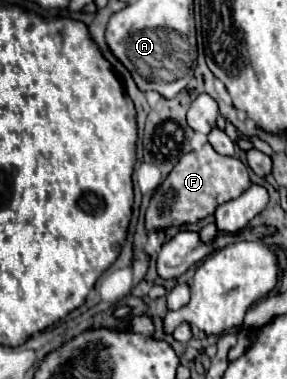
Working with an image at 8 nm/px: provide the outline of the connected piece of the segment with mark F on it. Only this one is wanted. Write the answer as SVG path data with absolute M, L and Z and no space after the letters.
M205 144L201 150L181 156L177 166L161 182L161 186L157 188L157 192L149 202L145 214L145 228L147 232L153 232L171 226L195 224L197 220L203 220L209 214L213 214L217 206L233 198L239 198L249 186L251 186L249 170L241 160L221 156L211 148L211 144Z

